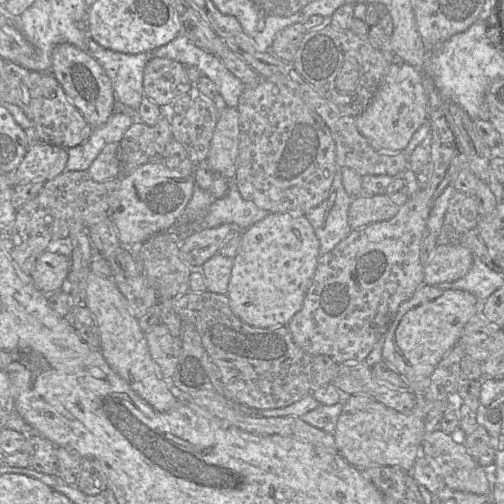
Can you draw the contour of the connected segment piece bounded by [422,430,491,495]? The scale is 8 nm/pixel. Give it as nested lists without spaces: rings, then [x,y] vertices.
[[[441,430],[424,435],[422,453],[432,469],[439,475],[451,491],[462,491],[477,495],[490,494],[491,473],[476,461],[463,443],[457,443],[451,435]]]

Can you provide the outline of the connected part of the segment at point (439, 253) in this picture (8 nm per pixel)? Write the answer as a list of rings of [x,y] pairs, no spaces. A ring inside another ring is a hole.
[[[438,243],[431,260],[424,267],[423,284],[436,286],[454,282],[470,270],[474,255],[470,249],[459,243]]]

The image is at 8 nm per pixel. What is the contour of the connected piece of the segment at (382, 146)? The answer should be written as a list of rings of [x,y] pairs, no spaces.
[[[395,59],[369,105],[355,117],[360,133],[379,152],[403,152],[416,130],[428,119],[428,98],[422,72]]]

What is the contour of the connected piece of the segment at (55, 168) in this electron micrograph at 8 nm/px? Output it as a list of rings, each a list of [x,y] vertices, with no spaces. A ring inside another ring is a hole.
[[[36,140],[27,149],[19,166],[8,173],[8,184],[12,187],[29,182],[46,182],[65,171],[67,149]]]

